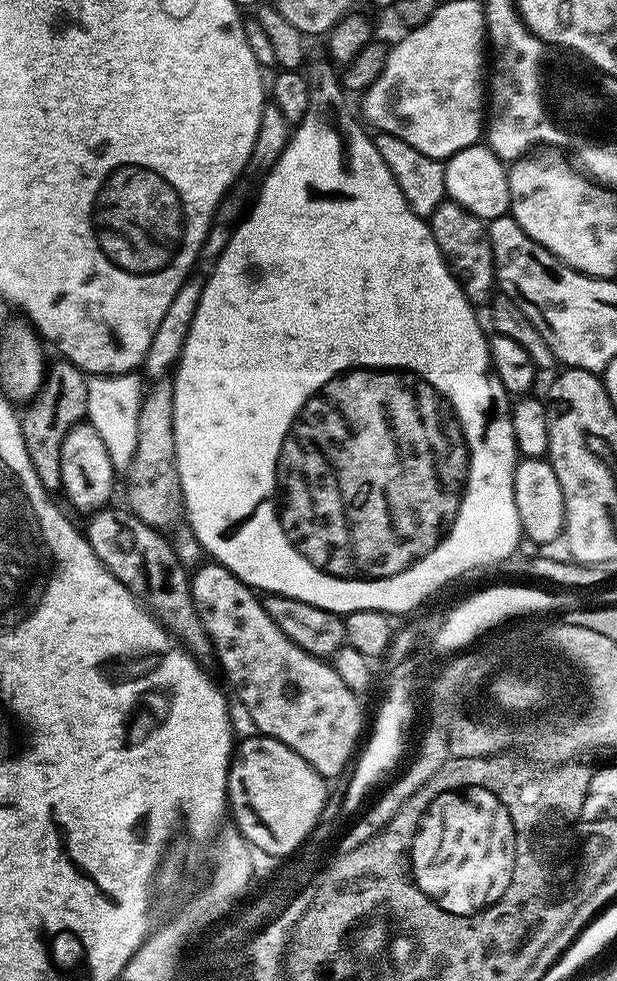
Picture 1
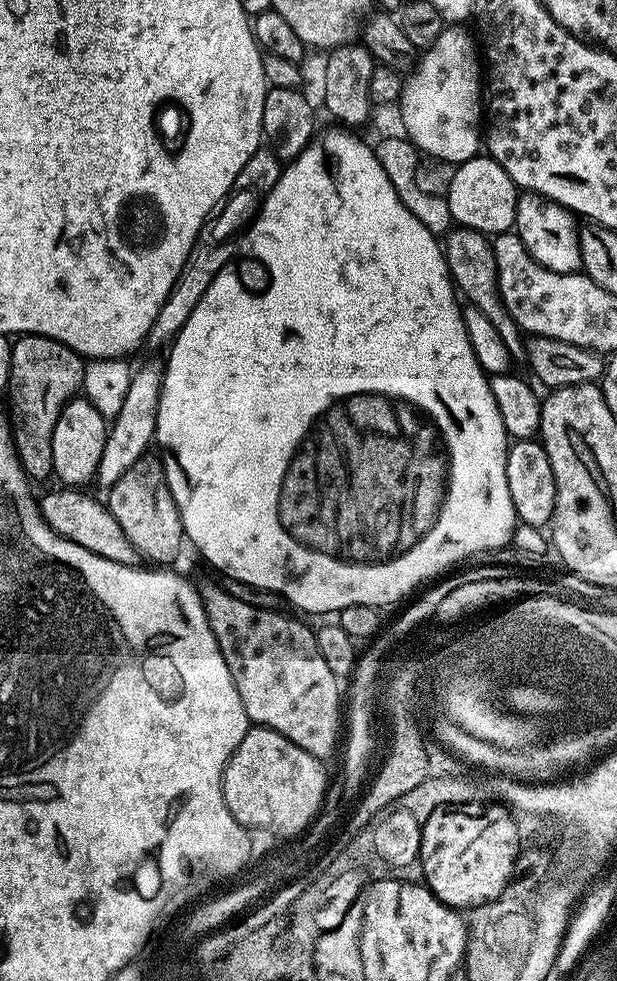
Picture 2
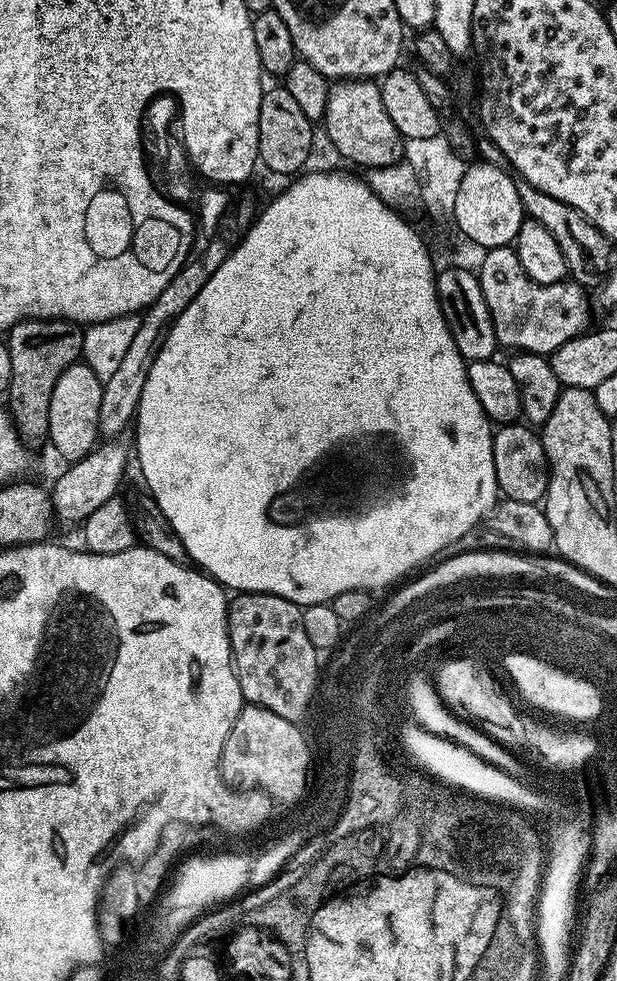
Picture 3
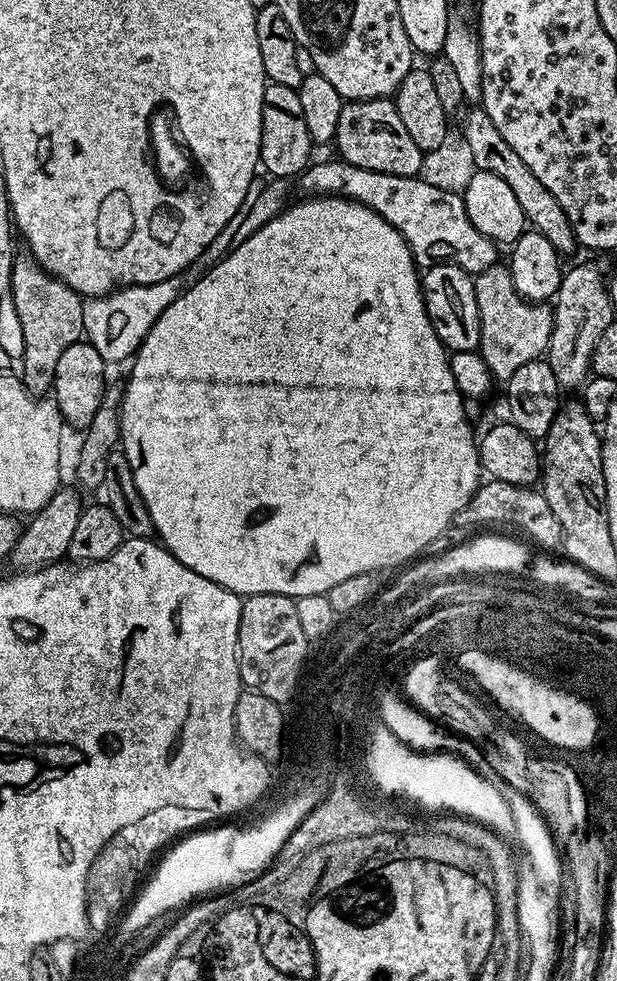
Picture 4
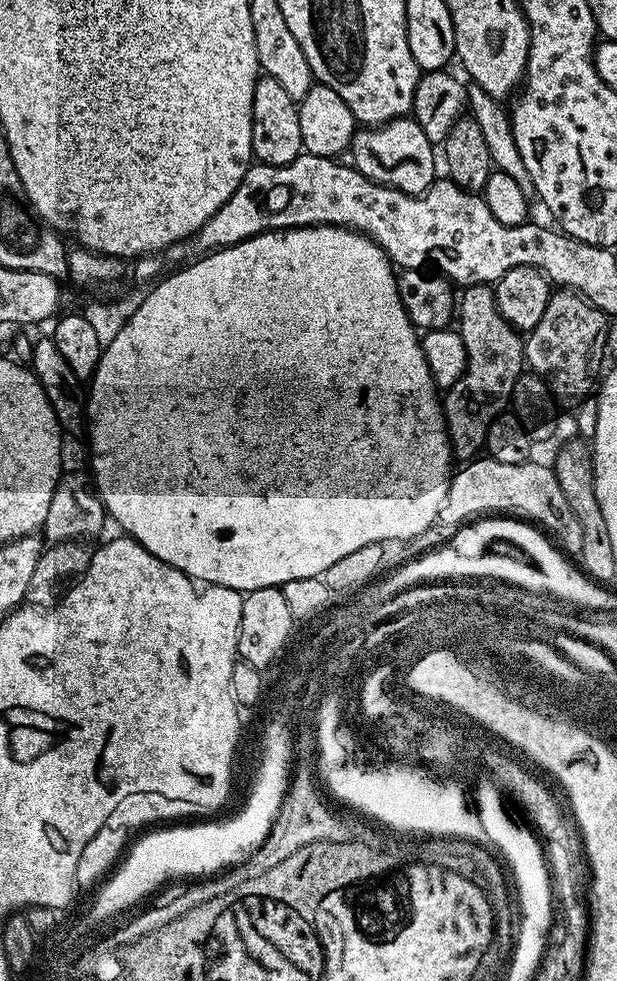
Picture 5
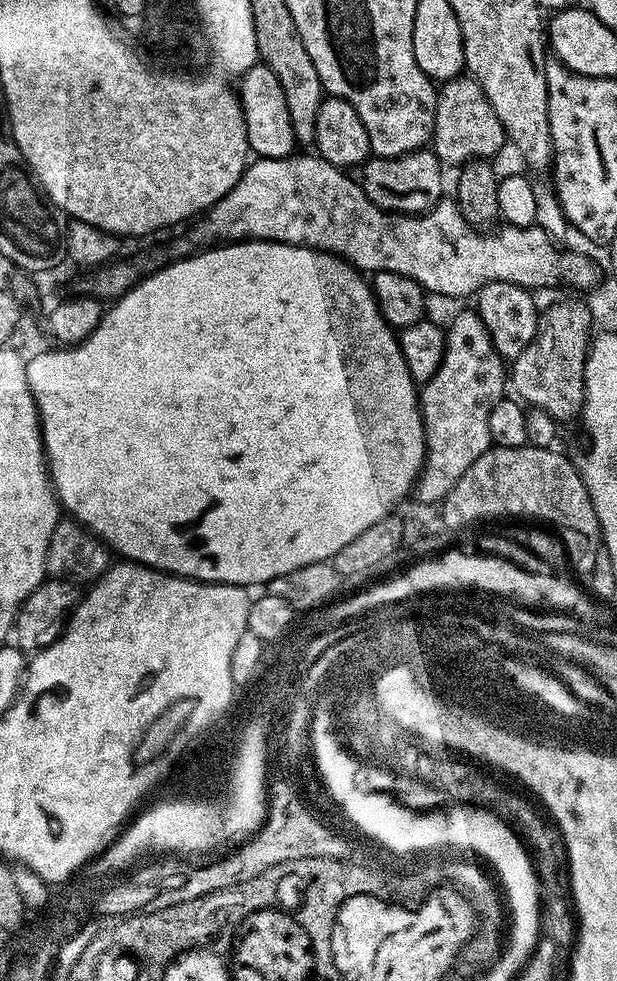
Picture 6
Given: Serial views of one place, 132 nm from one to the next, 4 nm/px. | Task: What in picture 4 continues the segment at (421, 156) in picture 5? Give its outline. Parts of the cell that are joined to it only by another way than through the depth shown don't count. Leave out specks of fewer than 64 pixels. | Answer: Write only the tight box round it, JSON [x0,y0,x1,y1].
[334,98,426,176]

